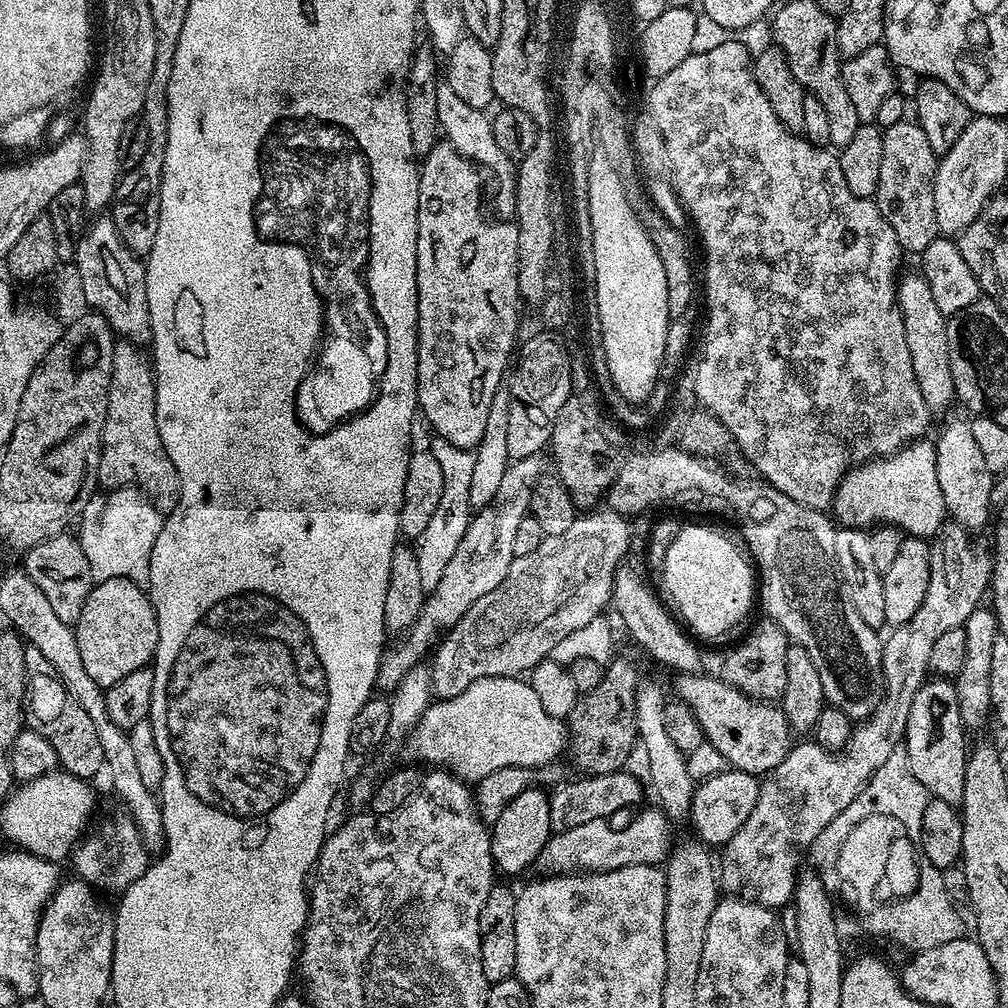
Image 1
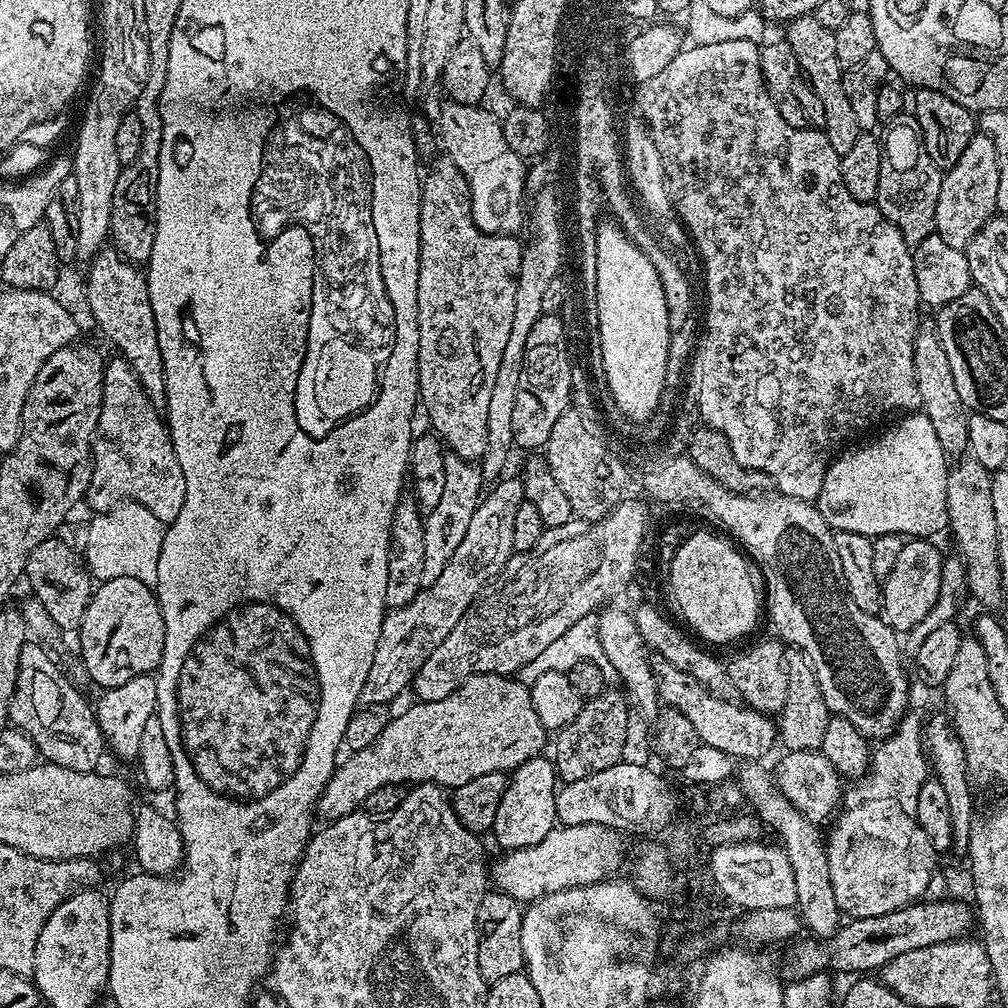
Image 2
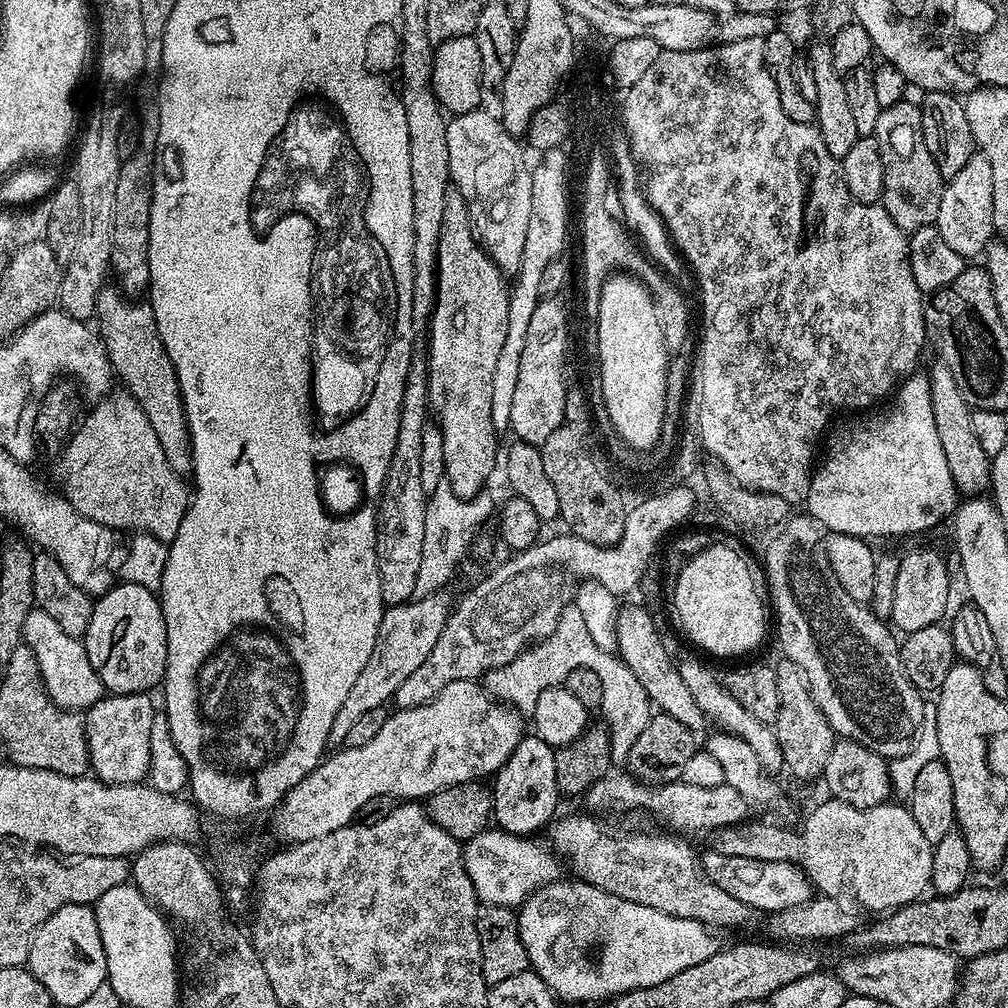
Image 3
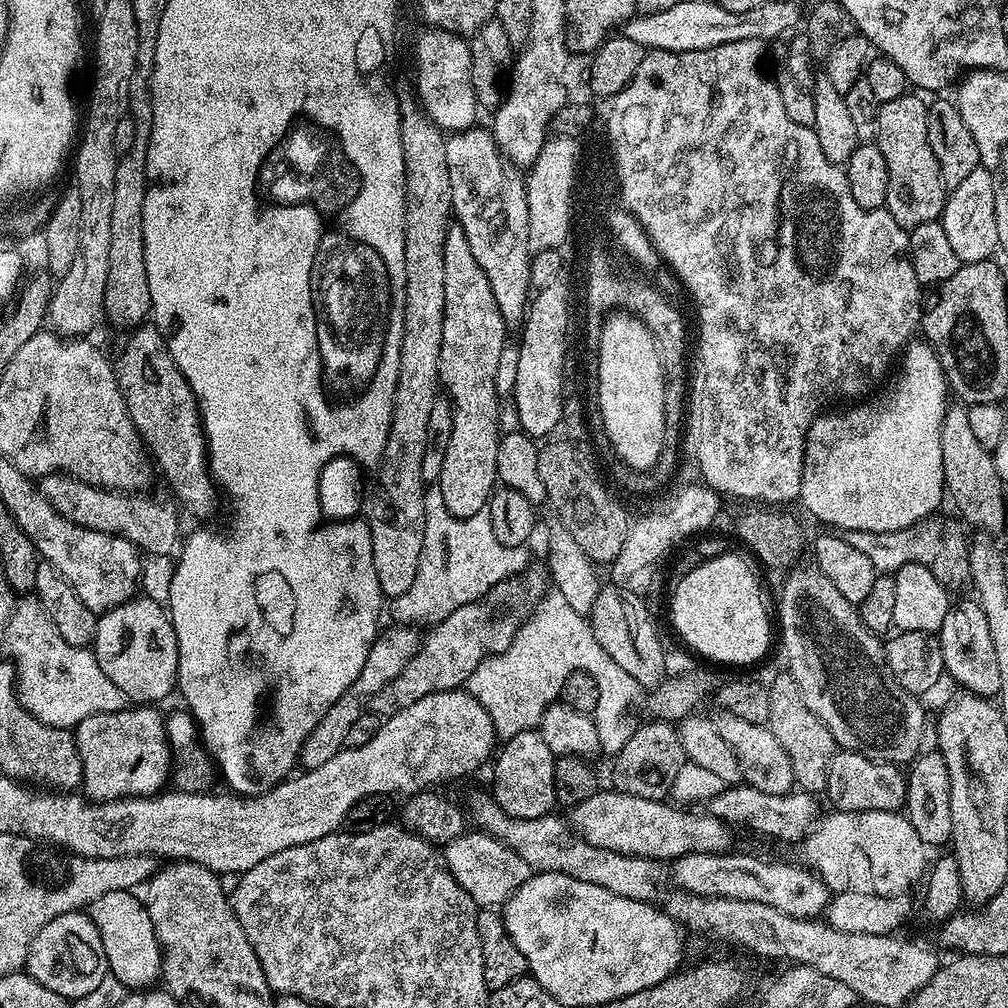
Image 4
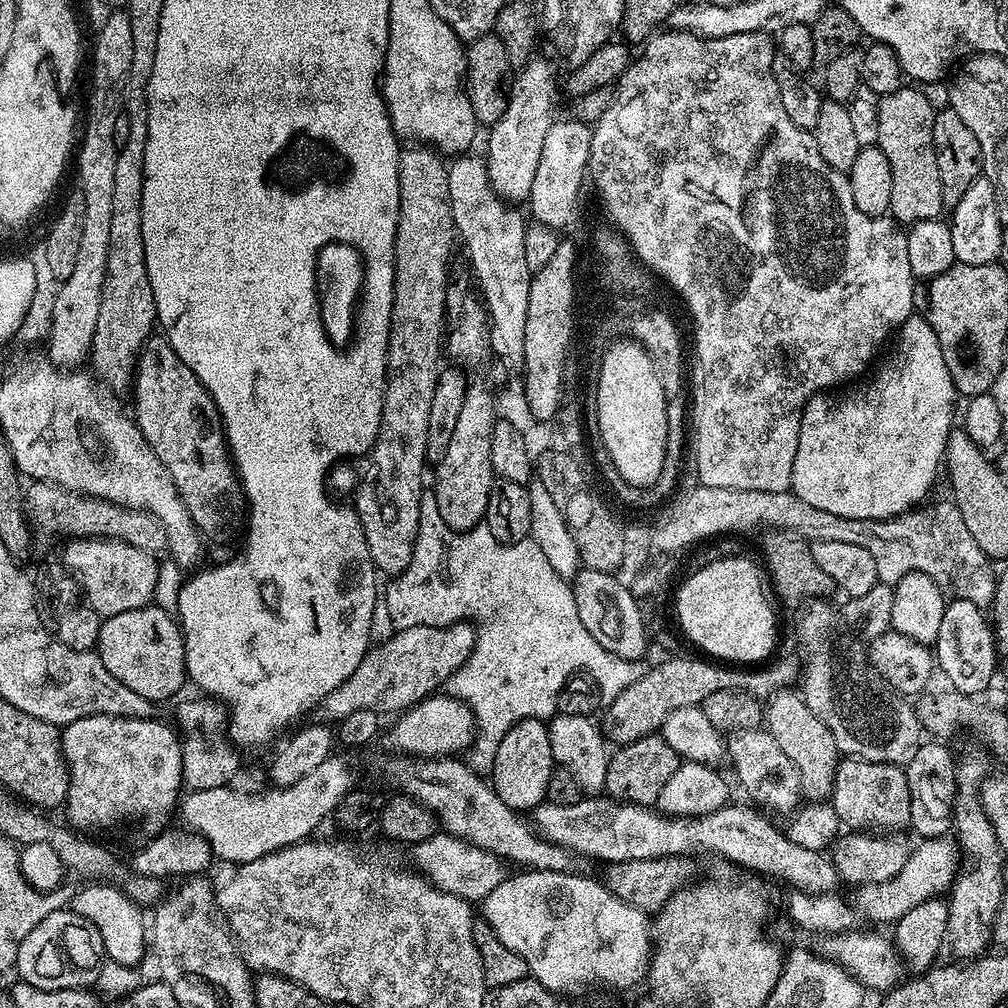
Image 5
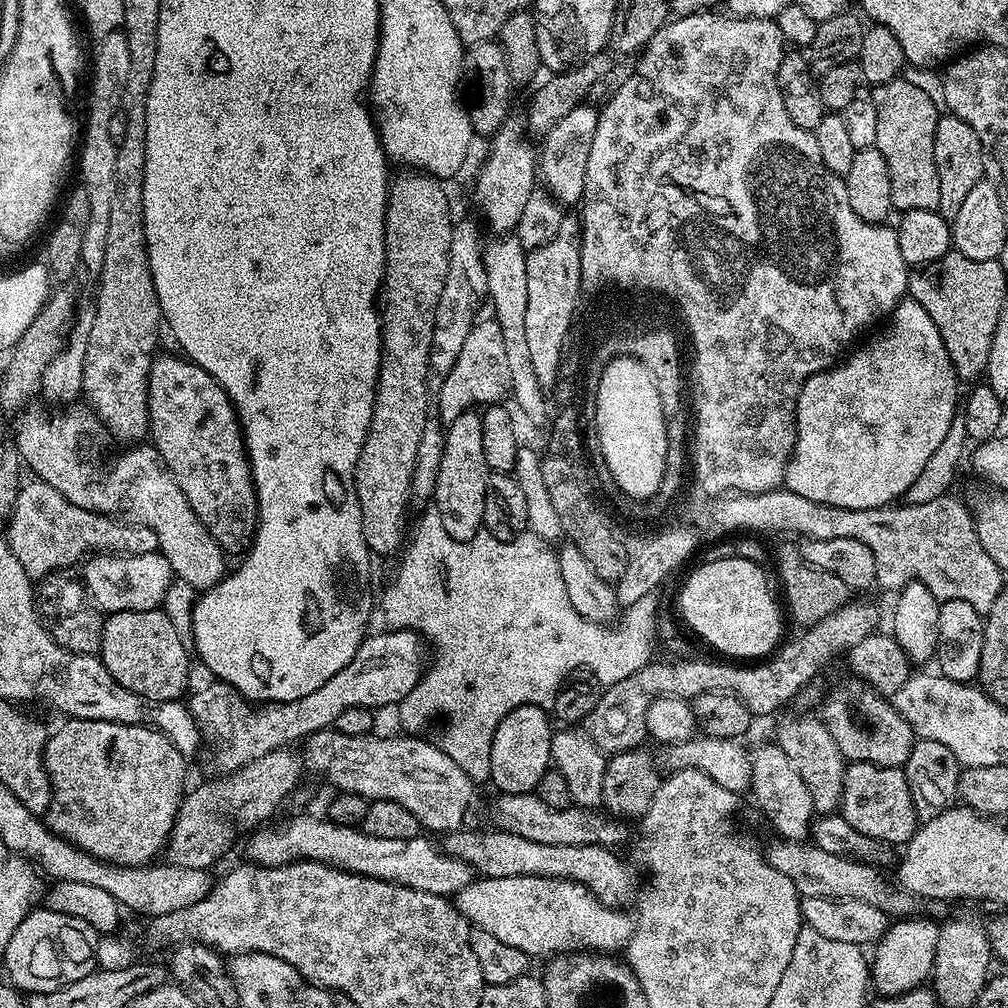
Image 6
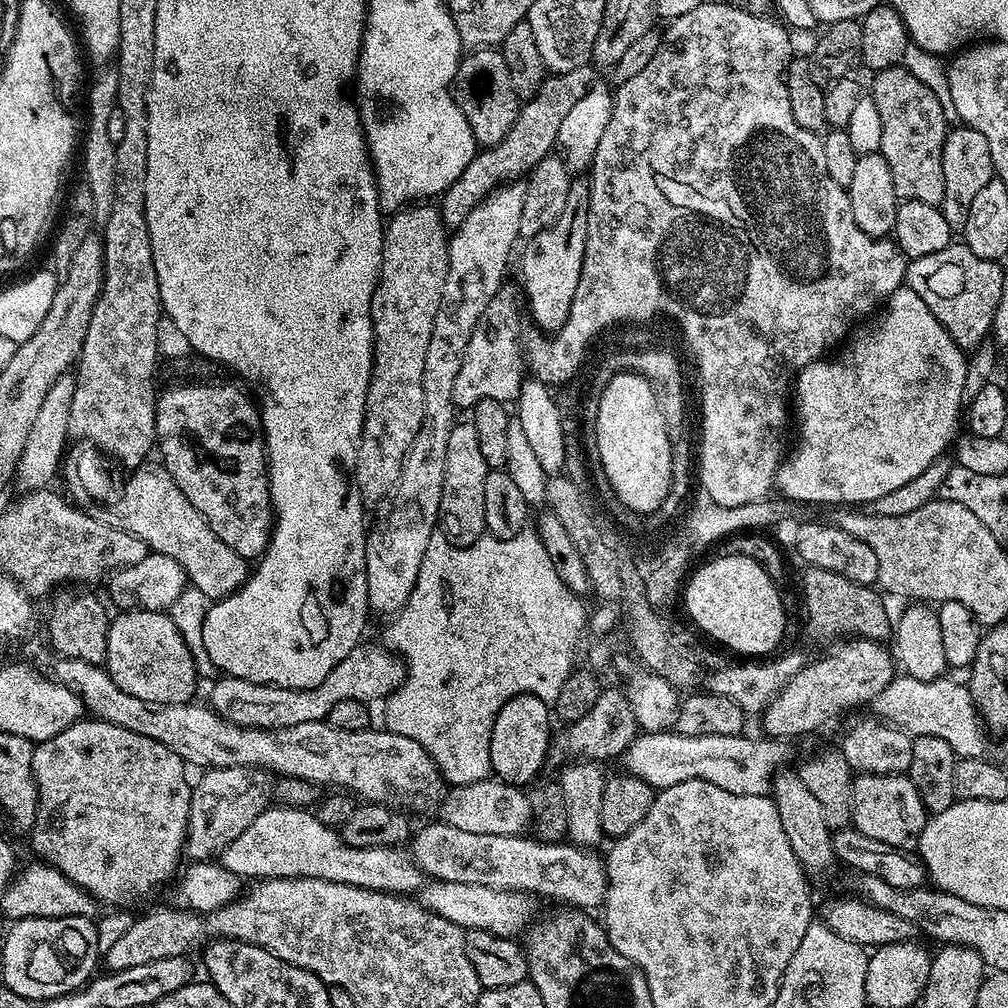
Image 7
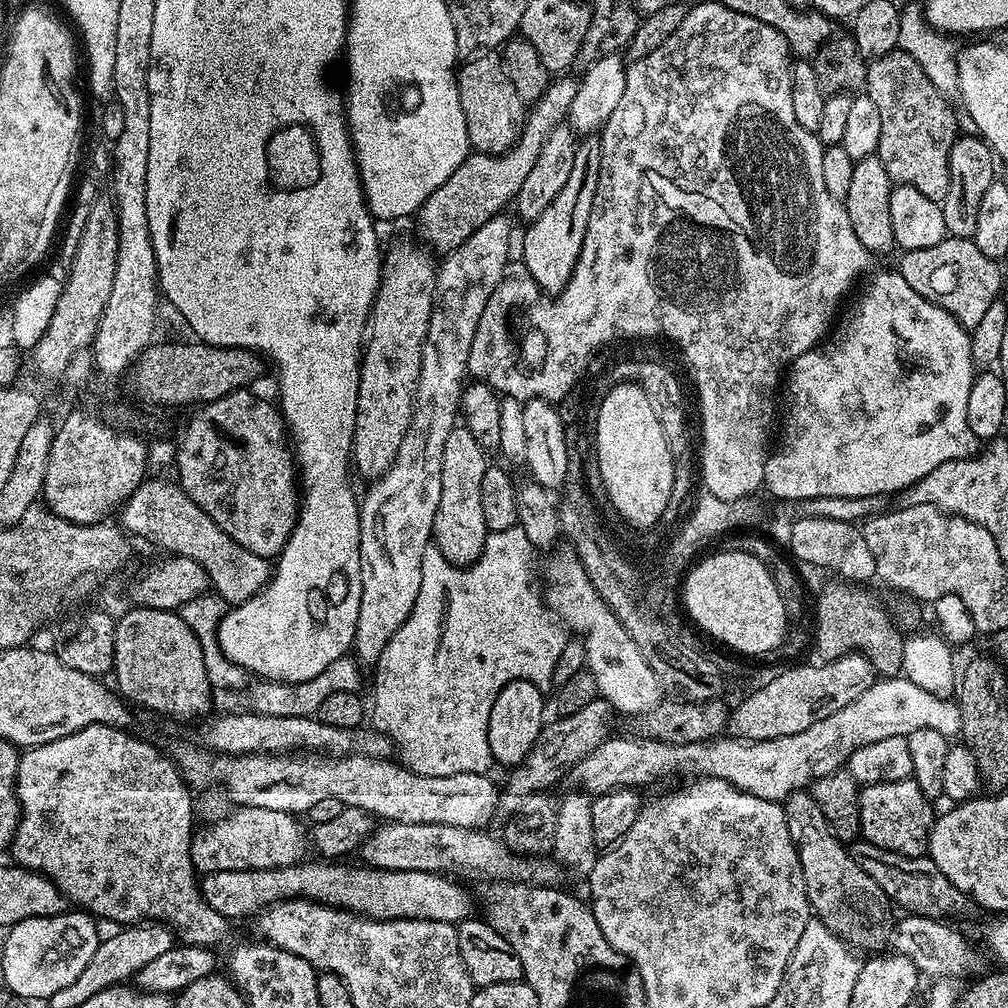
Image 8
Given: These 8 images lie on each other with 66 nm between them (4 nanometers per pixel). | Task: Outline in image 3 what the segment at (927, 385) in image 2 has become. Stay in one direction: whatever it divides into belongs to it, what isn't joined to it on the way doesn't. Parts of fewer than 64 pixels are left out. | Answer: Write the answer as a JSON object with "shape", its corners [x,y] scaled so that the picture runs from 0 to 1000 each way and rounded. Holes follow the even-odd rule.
{"shape":[[[932,359],[926,361],[925,366],[920,366],[919,372],[923,379],[923,403],[927,407],[927,424],[931,426],[932,438],[935,438],[936,449],[938,450],[938,459],[949,489],[964,494],[971,489],[968,488],[971,484],[980,484],[984,457],[978,446],[974,446],[974,441],[966,431],[966,406],[958,399],[958,395],[954,395],[954,387],[950,387],[950,379],[946,376],[946,371],[942,371],[942,363]]]}

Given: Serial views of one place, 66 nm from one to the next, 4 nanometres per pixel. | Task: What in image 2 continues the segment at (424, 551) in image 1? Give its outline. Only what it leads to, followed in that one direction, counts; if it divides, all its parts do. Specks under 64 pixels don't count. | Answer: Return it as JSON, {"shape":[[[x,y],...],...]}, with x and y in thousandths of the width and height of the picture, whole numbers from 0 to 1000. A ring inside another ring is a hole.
{"shape":[[[447,450],[441,451],[442,479],[438,485],[438,495],[429,508],[424,509],[421,517],[421,541],[423,554],[421,555],[422,572],[428,573],[438,569],[442,558],[454,546],[454,538],[462,534],[462,525],[466,523],[466,514],[470,514],[470,506],[476,501],[478,487],[478,473],[475,463],[465,457],[458,456]]]}

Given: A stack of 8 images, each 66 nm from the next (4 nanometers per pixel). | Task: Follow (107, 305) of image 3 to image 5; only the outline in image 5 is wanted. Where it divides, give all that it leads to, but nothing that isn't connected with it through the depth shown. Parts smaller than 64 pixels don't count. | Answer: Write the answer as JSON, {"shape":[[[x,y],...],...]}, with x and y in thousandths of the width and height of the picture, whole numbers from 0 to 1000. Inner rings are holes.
{"shape":[[[162,332],[148,333],[140,345],[135,355],[135,367],[129,382],[130,389],[131,397],[135,400],[135,409],[133,408],[135,421],[141,427],[145,438],[149,438],[153,450],[157,450],[161,462],[169,466],[169,474],[173,474],[175,489],[181,494],[195,528],[199,533],[206,535],[207,532],[218,540],[232,535],[234,527],[238,523],[239,527],[244,520],[244,497],[238,473],[230,462],[230,453],[226,451],[218,411],[214,408],[214,400],[210,398],[200,379],[196,379],[192,367],[188,367],[188,363],[185,363],[181,355],[173,351],[173,347]]]}

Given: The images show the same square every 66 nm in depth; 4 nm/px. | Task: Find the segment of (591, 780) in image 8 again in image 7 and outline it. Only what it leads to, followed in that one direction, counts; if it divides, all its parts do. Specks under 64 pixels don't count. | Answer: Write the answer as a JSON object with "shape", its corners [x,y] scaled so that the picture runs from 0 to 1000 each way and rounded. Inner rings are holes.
{"shape":[[[890,669],[886,671],[883,681],[879,681],[879,685],[875,685],[875,688],[865,694],[864,705],[869,705],[874,715],[880,716],[884,721],[893,722],[906,732],[926,730],[935,732],[935,736],[942,736],[942,744],[946,744],[949,751],[976,750],[981,731],[972,707],[966,700],[964,689],[960,687],[960,680],[938,674],[916,676]],[[670,724],[635,726],[630,736],[618,746],[618,765],[624,770],[637,772],[637,776],[641,776],[648,784],[673,780],[673,776],[681,776],[682,774],[695,774],[696,776],[704,776],[708,780],[716,780],[716,784],[724,784],[724,788],[760,790],[763,789],[768,771],[781,759],[778,758],[782,754],[782,742],[778,739],[781,737],[774,732],[749,734],[748,731],[742,729],[679,730]]]}

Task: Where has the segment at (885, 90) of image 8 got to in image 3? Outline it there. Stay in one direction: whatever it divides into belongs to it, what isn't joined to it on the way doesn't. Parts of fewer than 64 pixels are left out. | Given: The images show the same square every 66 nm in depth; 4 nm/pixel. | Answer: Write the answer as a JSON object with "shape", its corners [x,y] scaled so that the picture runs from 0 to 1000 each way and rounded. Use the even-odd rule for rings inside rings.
{"shape":[[[898,97],[882,107],[874,107],[871,117],[871,128],[885,127],[881,131],[881,143],[879,139],[877,153],[879,181],[875,205],[898,232],[910,230],[915,224],[929,221],[938,182],[919,145],[917,132],[913,130],[915,113],[912,106],[908,102],[904,103],[903,99]]]}

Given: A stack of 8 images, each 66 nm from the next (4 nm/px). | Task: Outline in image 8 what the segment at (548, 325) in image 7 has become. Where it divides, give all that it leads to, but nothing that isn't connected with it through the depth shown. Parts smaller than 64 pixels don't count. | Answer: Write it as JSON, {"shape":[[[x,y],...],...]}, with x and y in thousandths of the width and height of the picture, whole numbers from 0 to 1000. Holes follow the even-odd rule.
{"shape":[[[594,134],[576,138],[571,145],[569,165],[565,169],[565,177],[562,177],[562,185],[558,185],[558,188],[554,188],[554,196],[550,196],[550,200],[546,200],[546,204],[542,204],[542,208],[521,225],[524,227],[520,230],[518,261],[541,292],[556,291],[569,272],[573,252],[577,252],[577,240],[581,236],[583,209],[589,200],[596,165]]]}

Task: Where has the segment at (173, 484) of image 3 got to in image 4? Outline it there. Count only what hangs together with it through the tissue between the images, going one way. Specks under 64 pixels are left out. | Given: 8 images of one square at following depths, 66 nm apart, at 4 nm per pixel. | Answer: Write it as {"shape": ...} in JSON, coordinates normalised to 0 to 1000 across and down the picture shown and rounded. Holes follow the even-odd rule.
{"shape":[[[59,468],[39,473],[38,483],[52,502],[57,504],[65,515],[80,520],[83,524],[124,532],[130,540],[134,540],[139,545],[140,549],[171,552],[180,539],[179,516],[175,513],[174,506],[159,496],[139,492],[143,490],[96,484],[94,480]]]}

